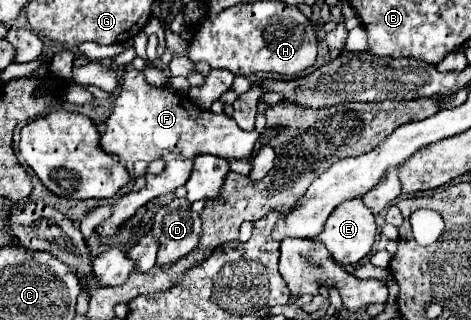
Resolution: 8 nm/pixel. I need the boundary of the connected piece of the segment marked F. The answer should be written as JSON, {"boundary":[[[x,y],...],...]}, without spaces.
{"boundary":[[[126,64],[124,76],[120,82],[120,90],[114,100],[114,110],[108,116],[108,120],[104,122],[104,134],[102,134],[100,146],[104,148],[104,152],[112,154],[120,162],[138,162],[138,160],[154,162],[158,158],[164,162],[170,162],[170,160],[188,160],[198,154],[212,154],[212,156],[222,156],[226,160],[238,160],[238,158],[250,158],[260,140],[262,140],[260,132],[256,132],[256,130],[246,132],[246,130],[238,128],[236,120],[226,114],[214,114],[210,110],[196,108],[188,100],[186,94],[174,94],[168,88],[150,86],[140,70],[136,70],[132,64]]]}

